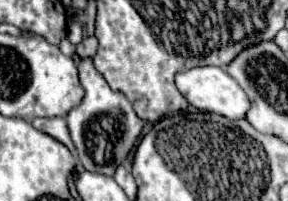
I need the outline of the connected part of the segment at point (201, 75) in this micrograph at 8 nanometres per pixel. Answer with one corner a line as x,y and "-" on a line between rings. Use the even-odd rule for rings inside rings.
196,67
176,75
178,91
188,99
192,107
206,113
216,113
226,119
244,119
250,109
250,99
244,89
222,67

